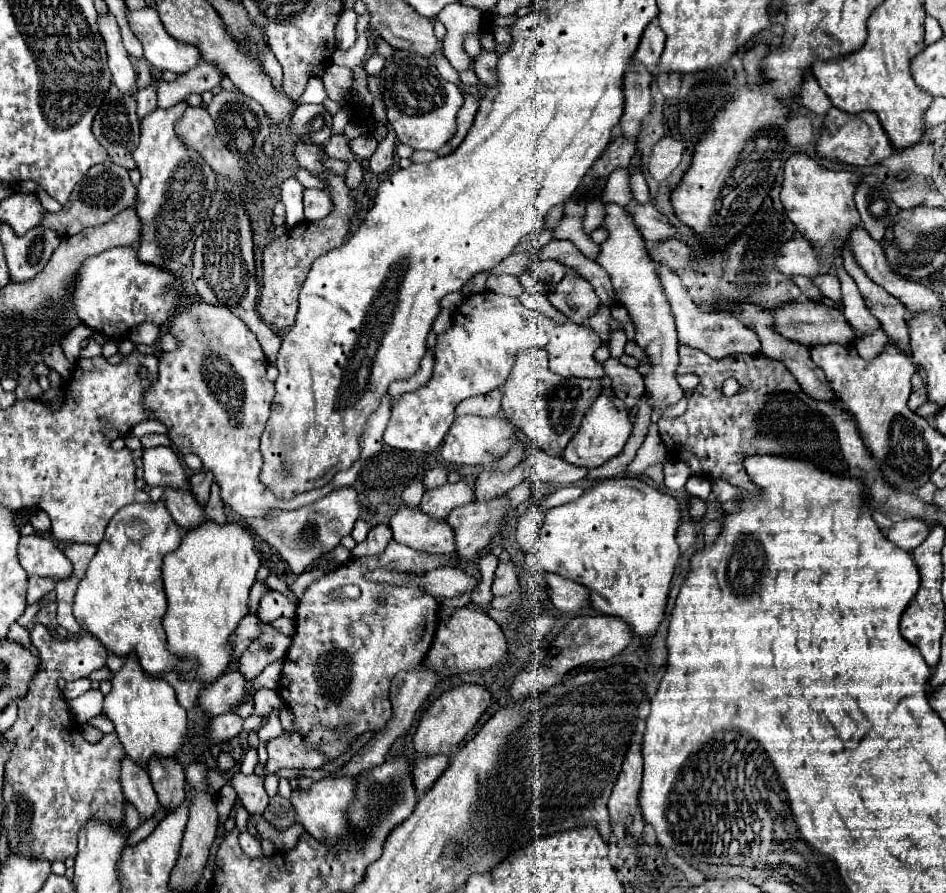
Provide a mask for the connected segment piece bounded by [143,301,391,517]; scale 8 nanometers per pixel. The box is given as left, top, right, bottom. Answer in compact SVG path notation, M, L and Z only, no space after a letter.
M201 301L183 305L169 319L169 325L169 333L179 341L179 347L159 355L159 373L151 387L143 391L143 409L167 427L167 435L177 445L179 453L195 453L203 461L203 469L213 473L221 489L223 505L231 507L241 517L265 517L271 511L297 509L301 501L325 497L331 487L349 487L357 479L365 459L381 451L381 437L391 413L389 395L383 395L379 407L371 413L371 419L367 419L357 463L335 475L335 479L321 489L295 495L293 499L277 499L259 481L263 465L259 437L269 419L275 389L265 375L267 359L257 337L227 307L215 307Z

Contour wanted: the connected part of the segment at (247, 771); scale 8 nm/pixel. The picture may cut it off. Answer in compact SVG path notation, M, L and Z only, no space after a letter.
M249 749L247 755L245 755L245 759L243 759L243 763L241 763L241 767L239 767L239 771L241 771L243 775L251 775L257 763L259 763L259 759L257 759L257 751Z

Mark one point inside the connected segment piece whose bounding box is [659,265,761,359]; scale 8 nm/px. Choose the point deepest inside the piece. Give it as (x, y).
(717, 334)

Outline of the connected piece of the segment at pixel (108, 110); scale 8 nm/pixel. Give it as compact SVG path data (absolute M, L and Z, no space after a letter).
M113 83L107 89L107 95L103 97L103 103L93 119L93 135L97 137L97 141L107 149L109 157L113 163L123 165L125 169L135 169L135 161L133 161L133 151L139 145L139 119L135 115L135 97L133 95L123 95Z

